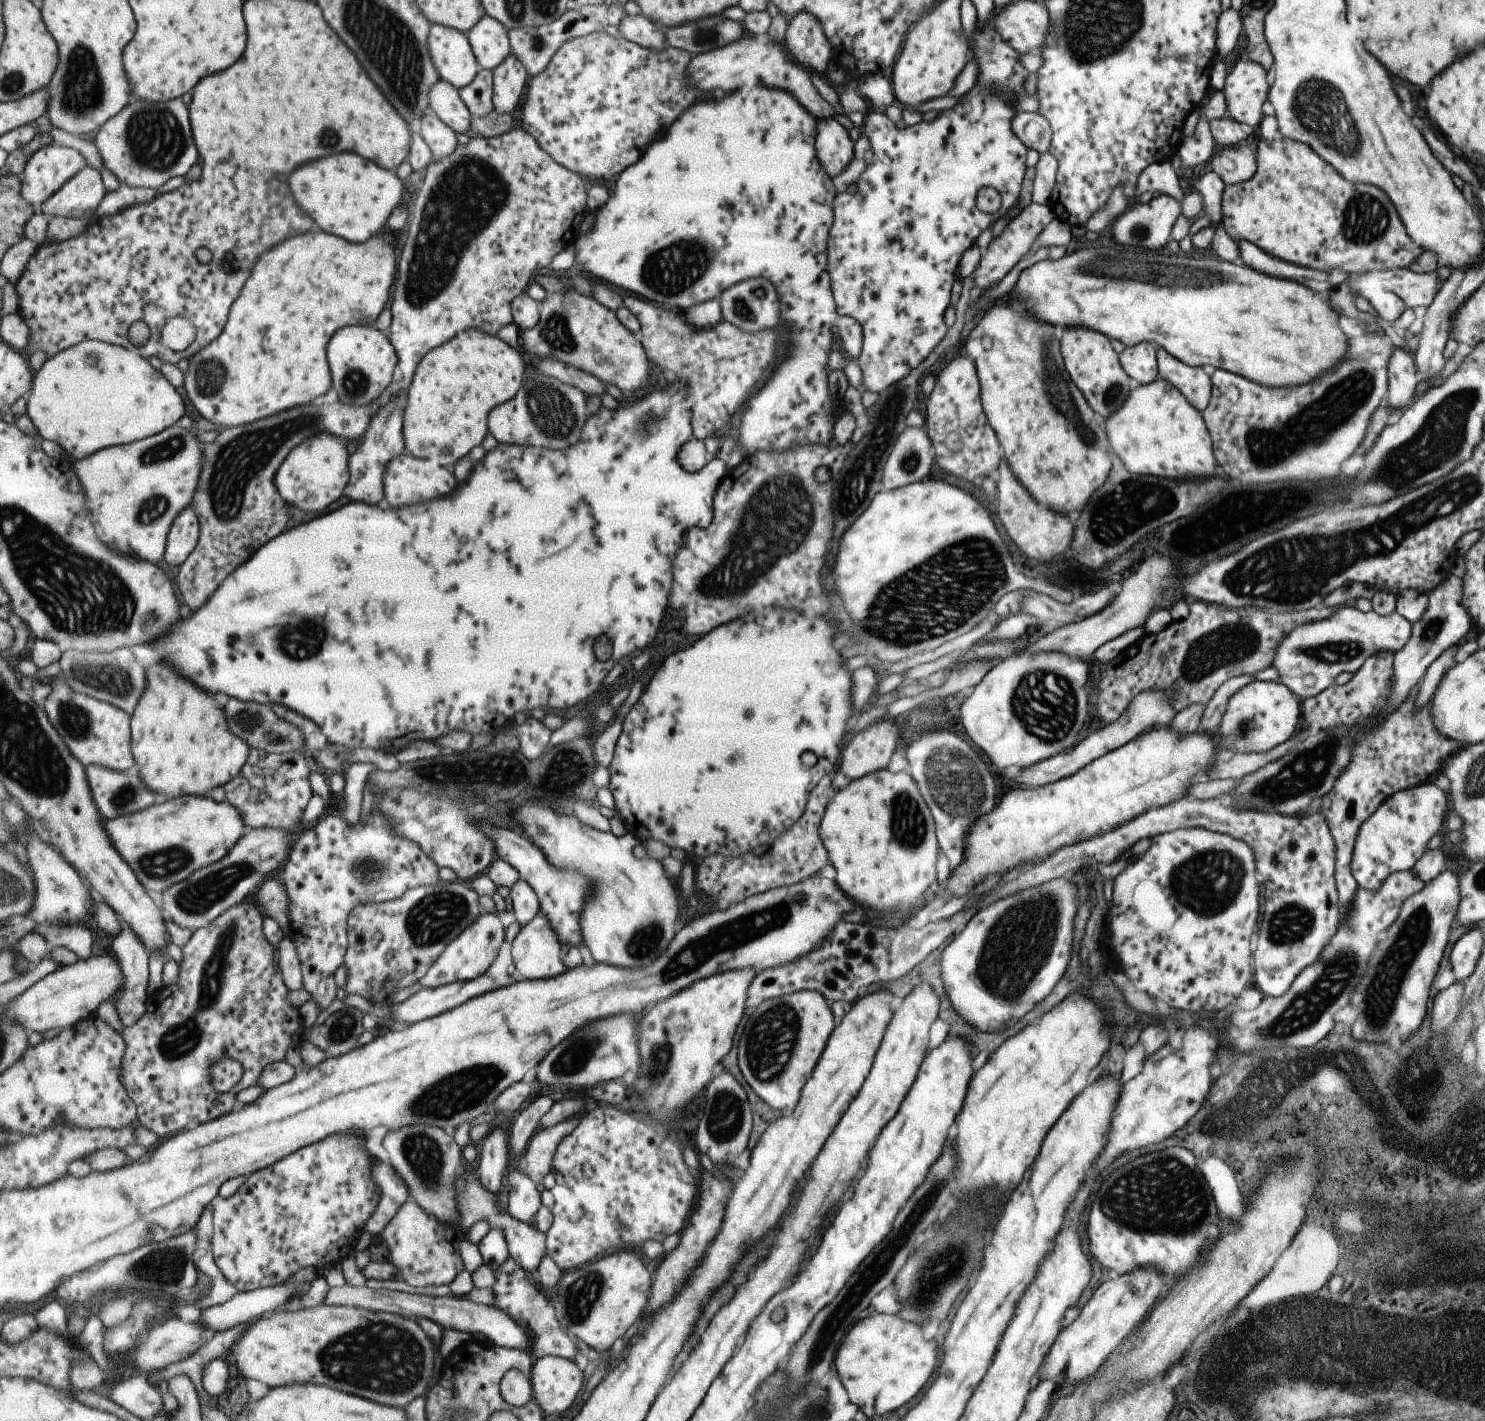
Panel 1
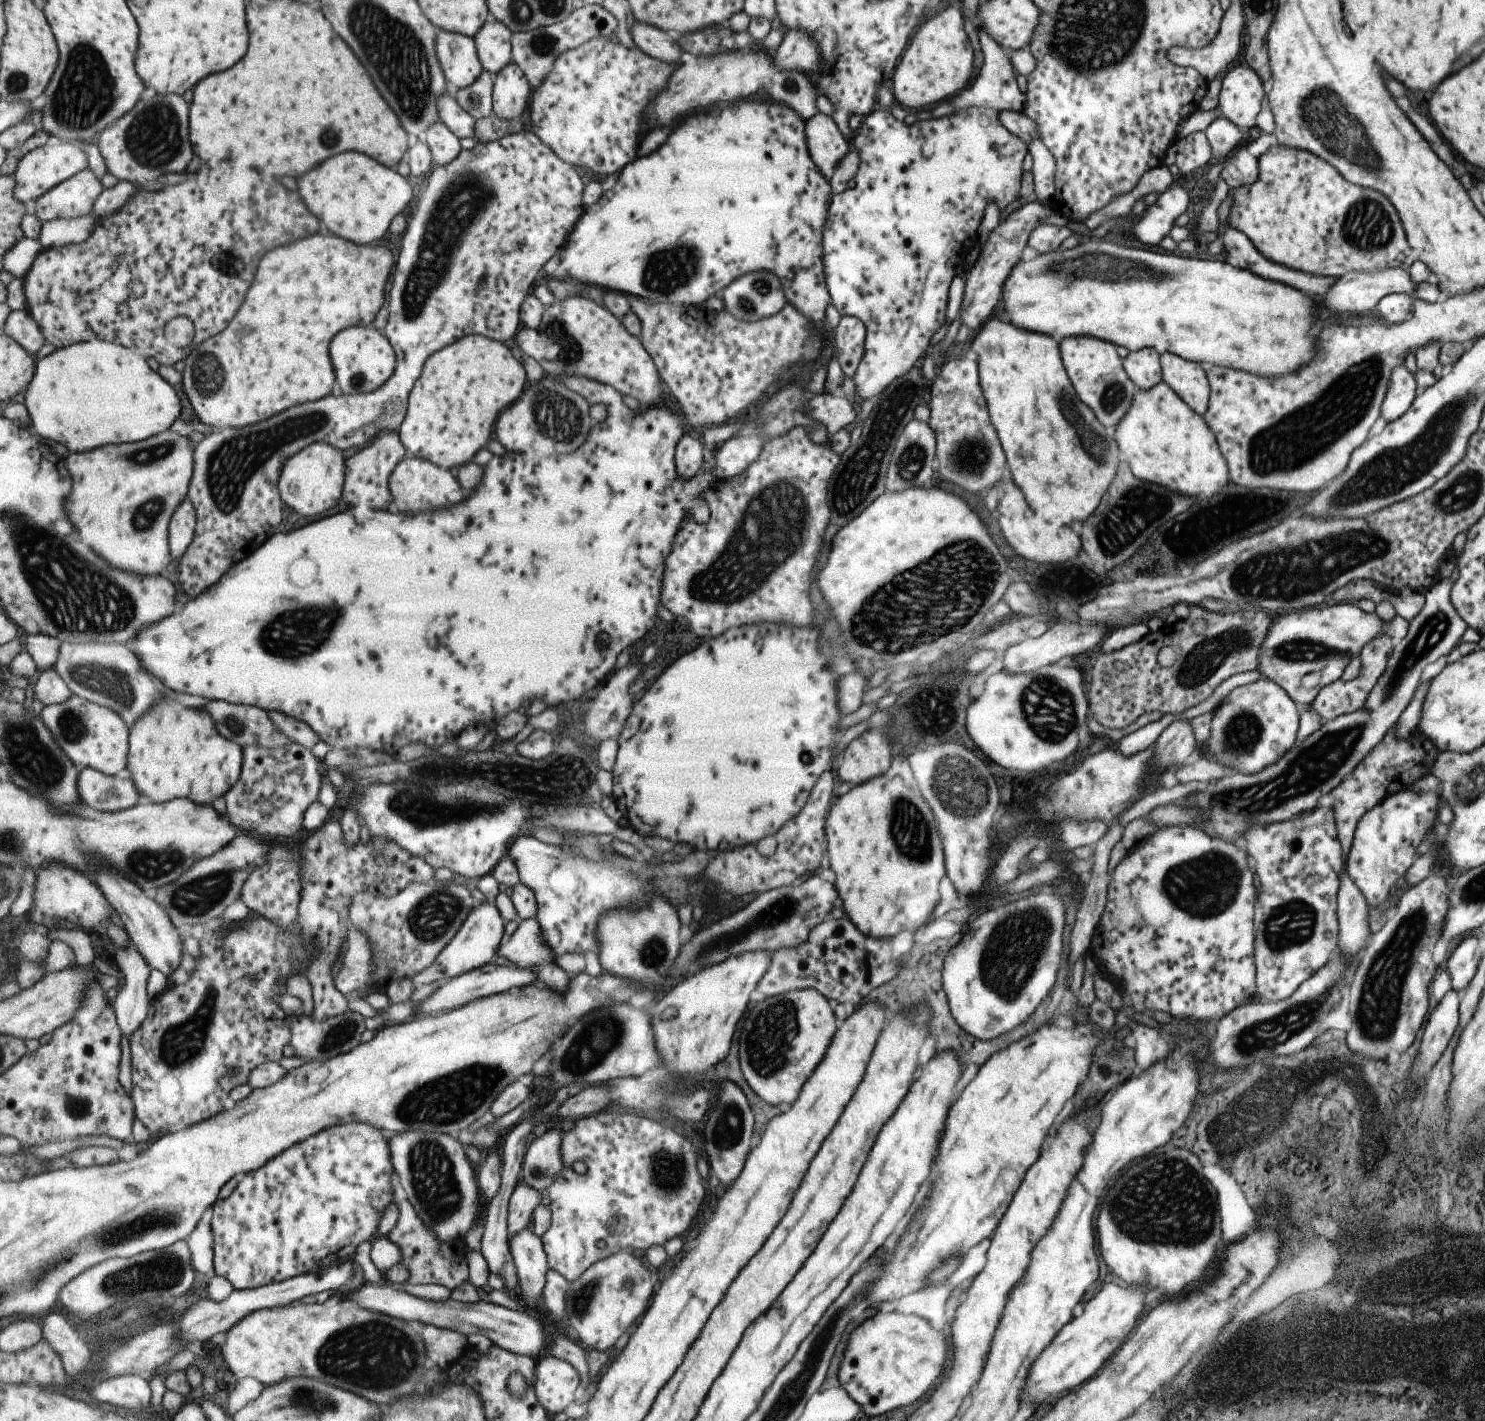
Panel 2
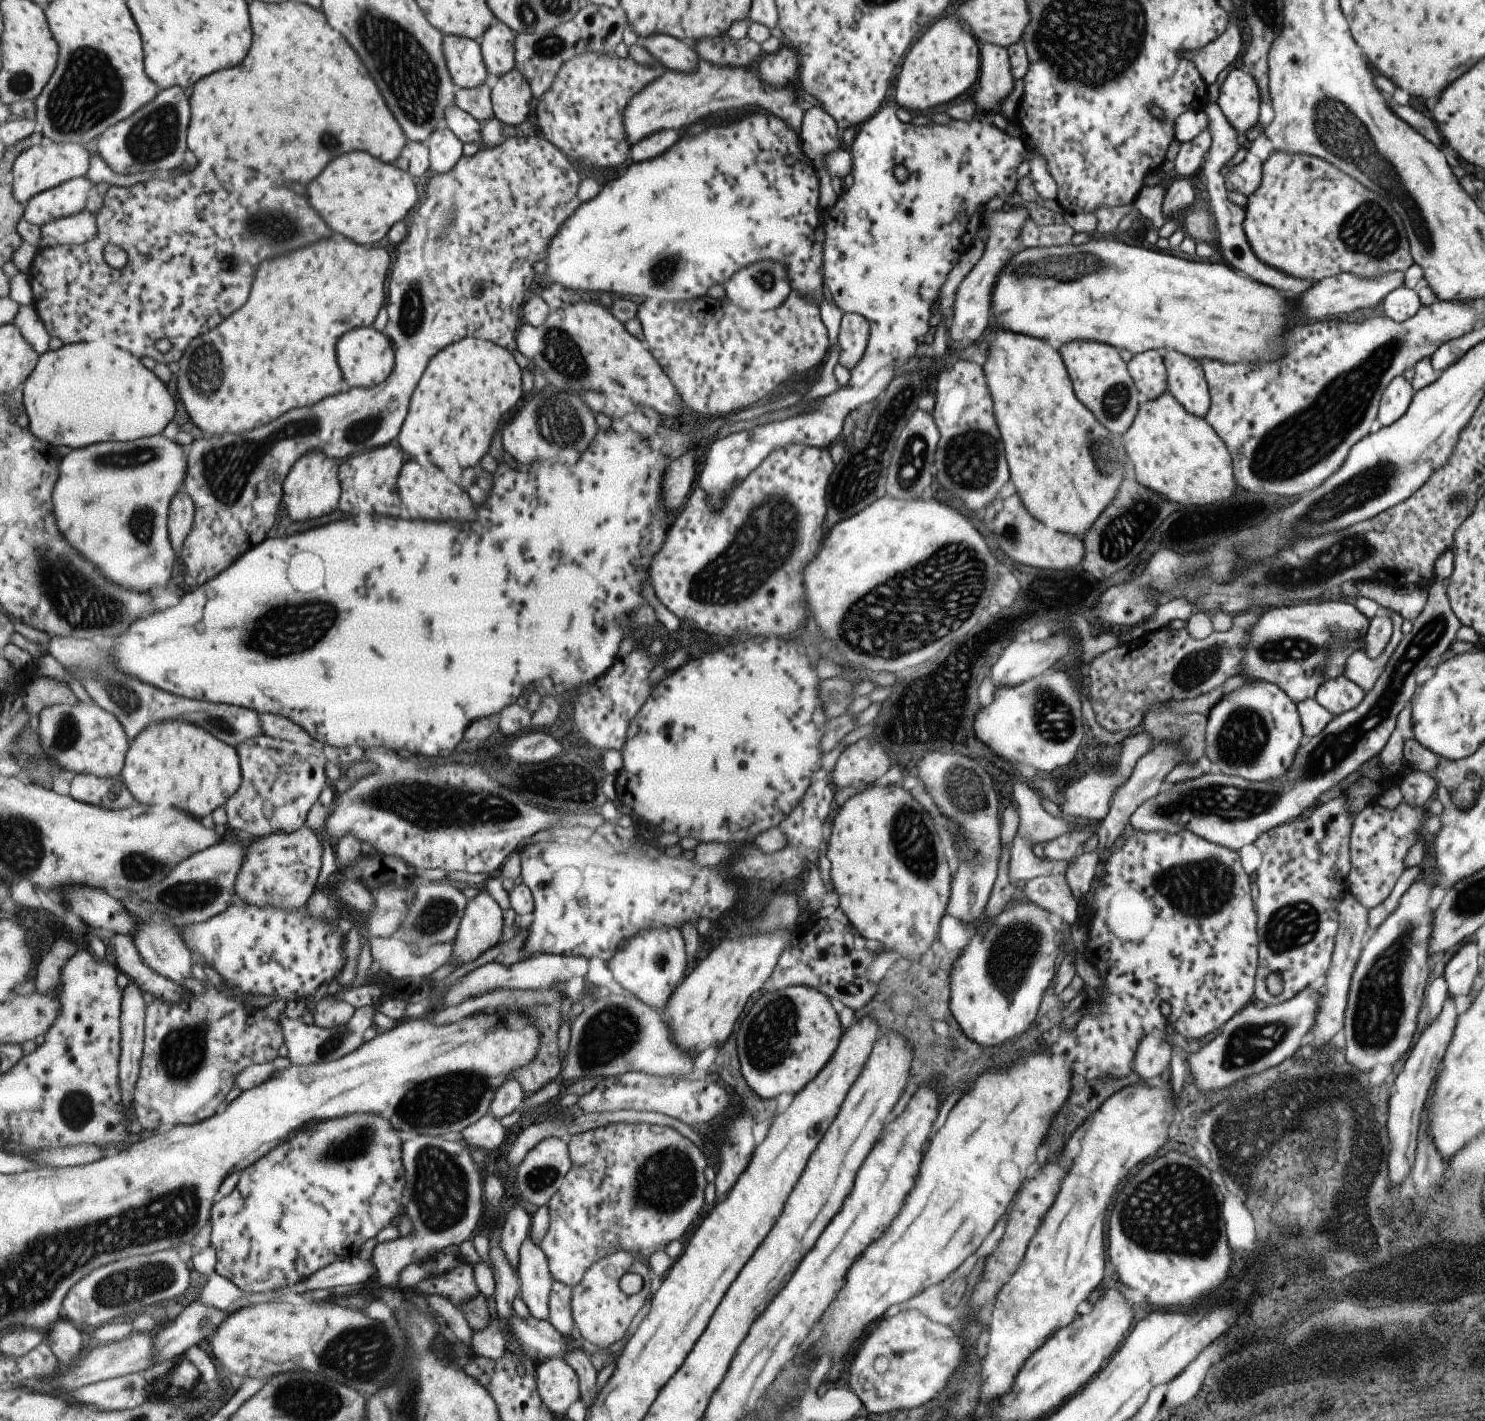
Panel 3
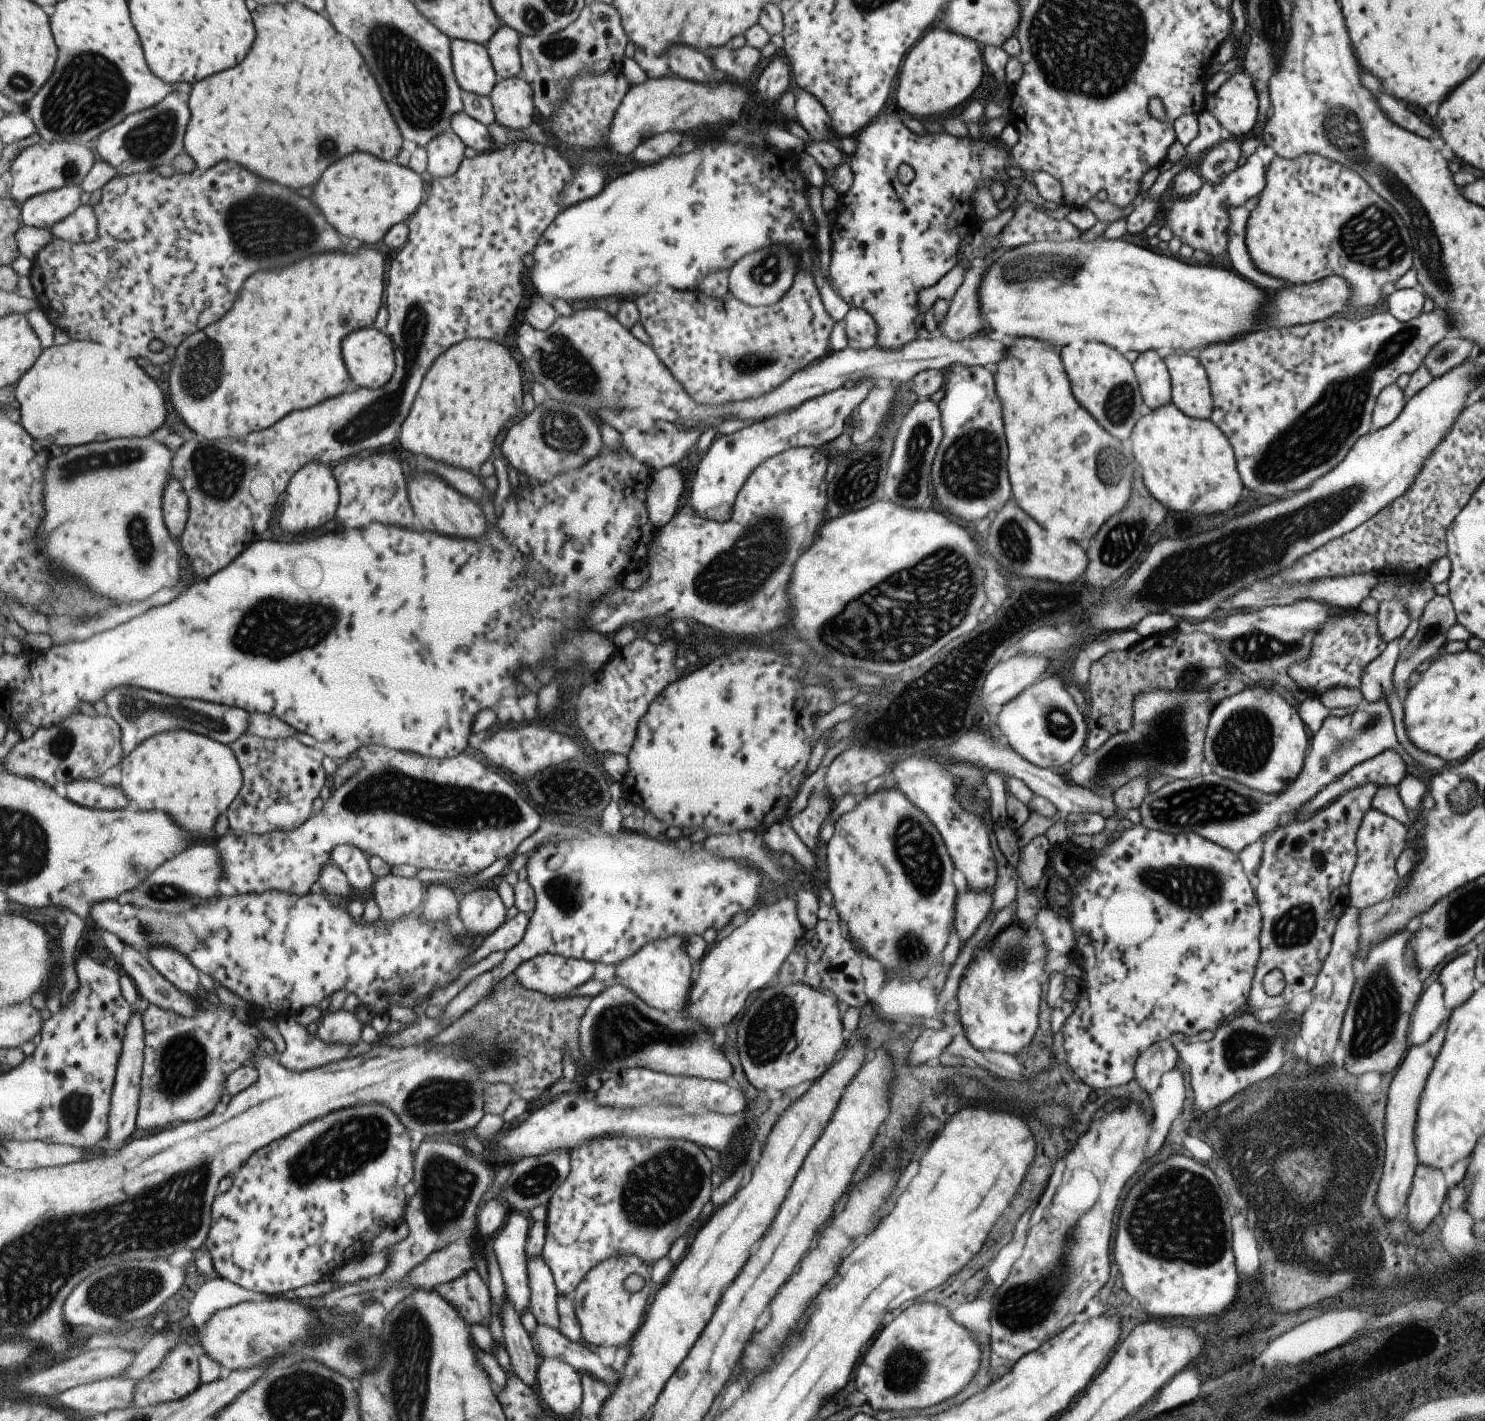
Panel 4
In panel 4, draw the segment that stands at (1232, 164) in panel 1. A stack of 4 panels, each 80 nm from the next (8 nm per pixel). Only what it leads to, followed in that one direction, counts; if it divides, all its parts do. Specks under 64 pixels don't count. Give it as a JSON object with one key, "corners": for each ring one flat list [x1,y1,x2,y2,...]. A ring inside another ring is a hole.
{"corners":[[1253,153,1245,160,1245,164,1229,172,1215,182,1205,182,1190,196,1173,197,1171,205,1165,213,1164,222,1171,230,1173,237,1192,250,1201,250,1209,256,1227,255,1227,226,1229,226,1229,208,1242,209,1246,200,1261,193,1265,186,1265,166,1261,158]]}

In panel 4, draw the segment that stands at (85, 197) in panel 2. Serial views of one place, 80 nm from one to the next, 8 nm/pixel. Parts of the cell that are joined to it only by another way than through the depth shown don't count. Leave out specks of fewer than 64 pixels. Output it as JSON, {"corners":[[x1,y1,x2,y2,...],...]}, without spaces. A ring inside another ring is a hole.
{"corners":[[67,186,26,201,22,207,24,225,51,229,74,214,82,206,81,188]]}

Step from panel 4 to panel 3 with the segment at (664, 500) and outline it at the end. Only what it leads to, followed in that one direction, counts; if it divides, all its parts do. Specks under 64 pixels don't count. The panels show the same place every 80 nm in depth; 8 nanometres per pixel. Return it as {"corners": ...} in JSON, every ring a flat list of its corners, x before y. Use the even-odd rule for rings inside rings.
{"corners":[[691,448,687,454,671,462,663,478,662,494,665,494,665,504,669,506,671,514,676,515,675,510,683,506,683,500,691,492,695,480,698,480,697,454,695,448]]}

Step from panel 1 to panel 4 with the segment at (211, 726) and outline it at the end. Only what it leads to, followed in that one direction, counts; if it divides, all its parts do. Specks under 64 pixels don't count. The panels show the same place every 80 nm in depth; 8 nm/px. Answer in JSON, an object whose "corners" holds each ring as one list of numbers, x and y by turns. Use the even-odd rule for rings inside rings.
{"corners":[[185,729,171,730,147,738,127,758,124,758,119,773,119,786,127,794,132,807,139,808,143,812,153,812,153,810,166,812,196,840,213,835,219,816,229,812,231,804,244,788,242,766,230,746,209,736]]}

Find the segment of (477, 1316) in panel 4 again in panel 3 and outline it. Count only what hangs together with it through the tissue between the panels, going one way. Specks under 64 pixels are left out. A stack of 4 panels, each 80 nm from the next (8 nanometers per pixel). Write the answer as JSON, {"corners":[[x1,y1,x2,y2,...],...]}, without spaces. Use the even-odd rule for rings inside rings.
{"corners":[[460,1262,458,1267,440,1274,440,1277,431,1277,423,1279,417,1286,418,1290,427,1294,442,1294,447,1296,453,1306,457,1307,467,1298,481,1293,475,1282,474,1266,469,1262]]}

